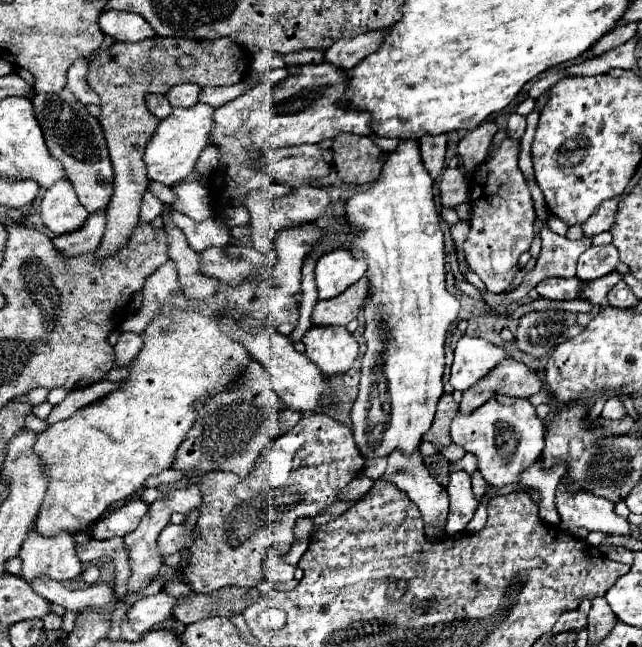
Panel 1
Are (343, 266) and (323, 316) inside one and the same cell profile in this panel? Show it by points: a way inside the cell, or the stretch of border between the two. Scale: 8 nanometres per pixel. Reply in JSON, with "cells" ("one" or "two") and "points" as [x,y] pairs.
{"cells":"two","points":[[319,300],[327,300],[339,296],[344,290],[347,290],[352,284],[358,282],[362,276],[366,275]]}

